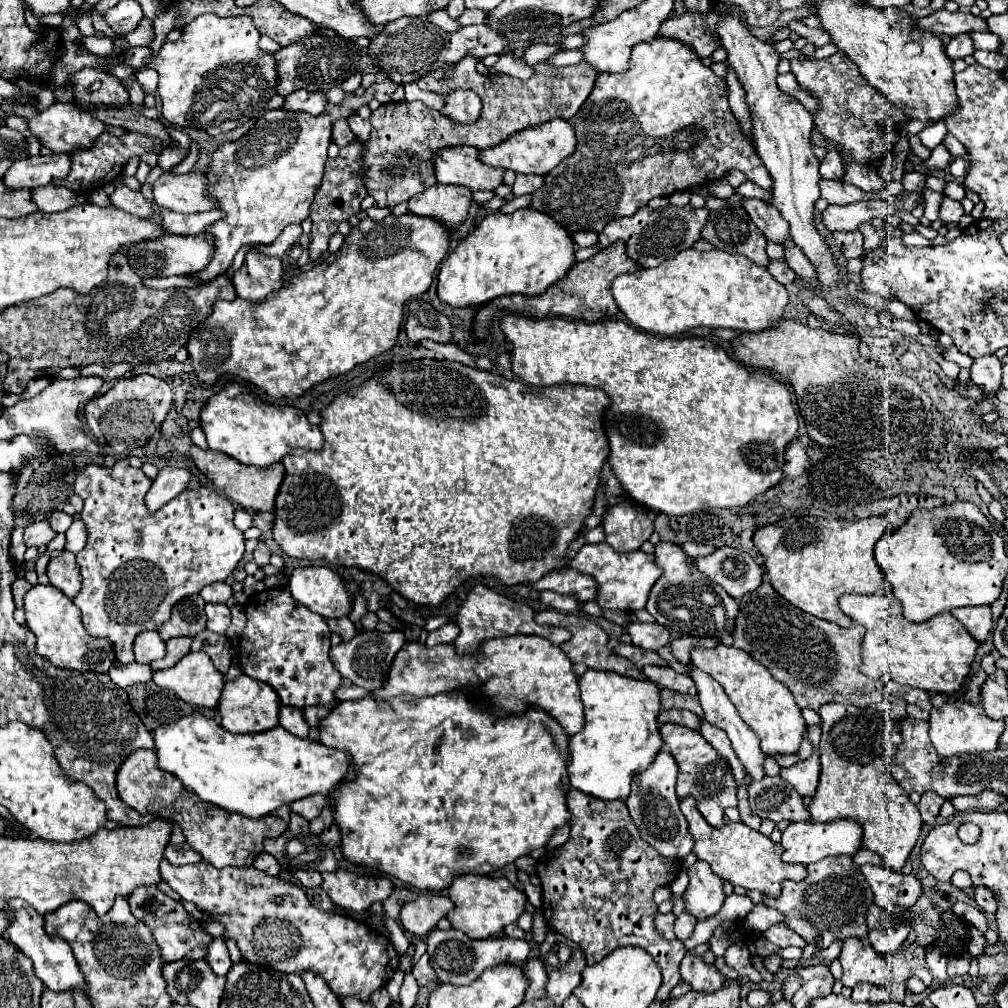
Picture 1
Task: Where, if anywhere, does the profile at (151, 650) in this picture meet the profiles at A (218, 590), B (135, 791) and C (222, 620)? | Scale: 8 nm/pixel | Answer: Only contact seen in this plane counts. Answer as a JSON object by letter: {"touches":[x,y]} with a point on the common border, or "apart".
{"A":"apart","B":"apart","C":"apart"}

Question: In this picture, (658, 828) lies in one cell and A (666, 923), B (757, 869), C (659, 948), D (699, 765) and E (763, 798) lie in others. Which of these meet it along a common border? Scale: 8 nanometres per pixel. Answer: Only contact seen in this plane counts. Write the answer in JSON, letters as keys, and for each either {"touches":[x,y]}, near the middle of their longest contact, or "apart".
{"A":"apart","B":{"touches":[687,824]},"C":{"touches":[644,839]},"D":{"touches":[677,769]},"E":"apart"}

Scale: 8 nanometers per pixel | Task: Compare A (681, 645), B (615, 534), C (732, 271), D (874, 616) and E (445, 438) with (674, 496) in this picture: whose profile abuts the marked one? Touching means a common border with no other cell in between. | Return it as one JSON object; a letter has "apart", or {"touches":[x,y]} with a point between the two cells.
{"A":"apart","B":{"touches":[640,503]},"C":{"touches":[649,332]},"D":"apart","E":{"touches":[578,384]}}

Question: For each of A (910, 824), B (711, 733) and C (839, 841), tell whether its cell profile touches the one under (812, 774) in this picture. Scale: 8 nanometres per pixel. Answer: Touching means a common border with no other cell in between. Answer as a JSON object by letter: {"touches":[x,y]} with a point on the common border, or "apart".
{"A":{"touches":[819,773]},"B":"apart","C":"apart"}

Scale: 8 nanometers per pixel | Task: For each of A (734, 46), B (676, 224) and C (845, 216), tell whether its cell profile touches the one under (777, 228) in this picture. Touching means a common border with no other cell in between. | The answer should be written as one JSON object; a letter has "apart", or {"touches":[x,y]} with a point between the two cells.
{"A":{"touches":[782,217]},"B":"apart","C":"apart"}

